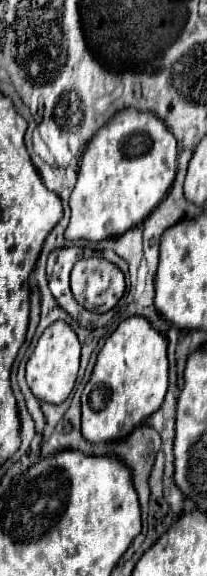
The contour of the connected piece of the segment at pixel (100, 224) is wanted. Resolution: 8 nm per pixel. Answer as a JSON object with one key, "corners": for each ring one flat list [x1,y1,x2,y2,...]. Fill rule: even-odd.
{"corners":[[136,108,118,110,88,142,78,168,78,182,70,196,70,224,66,228,68,240,100,242,104,238,120,236,146,220,146,216,164,200,176,176,176,138,168,126,154,112,140,112]]}

